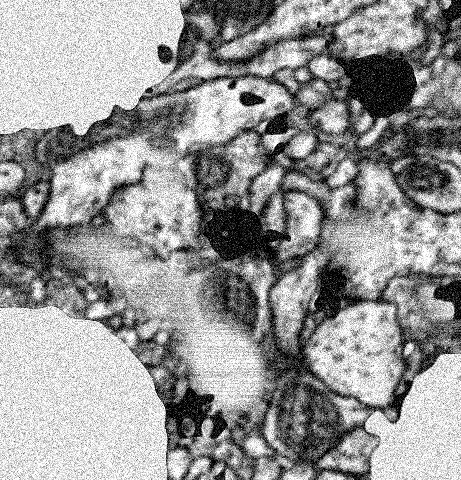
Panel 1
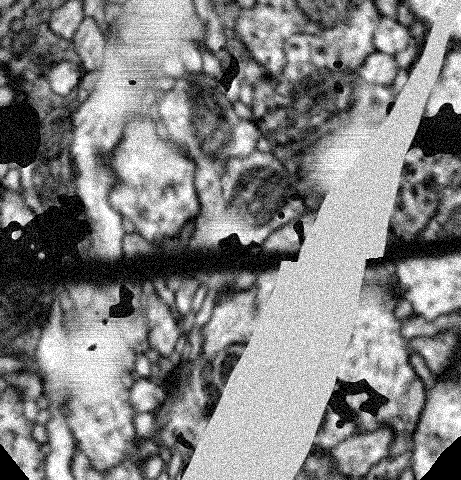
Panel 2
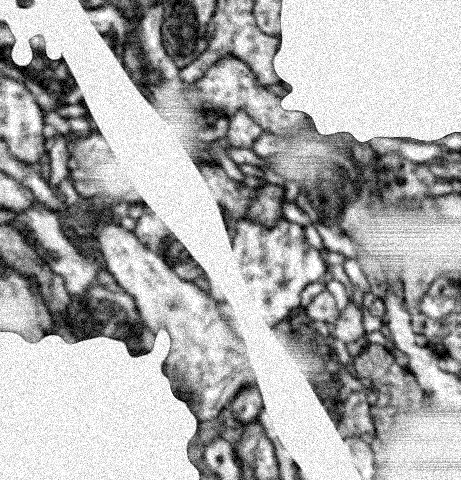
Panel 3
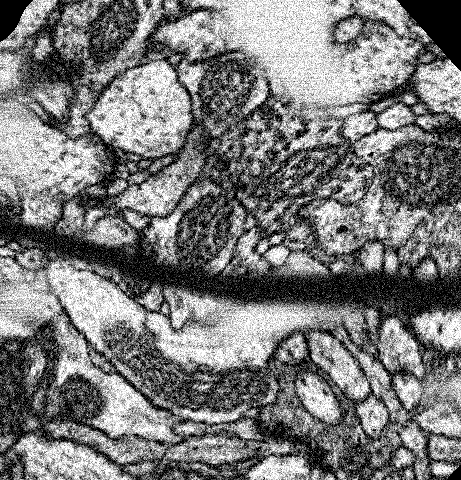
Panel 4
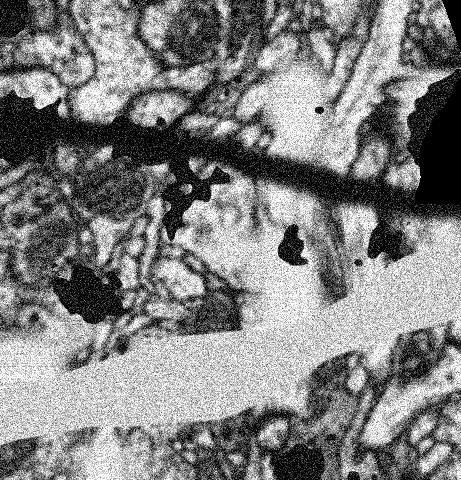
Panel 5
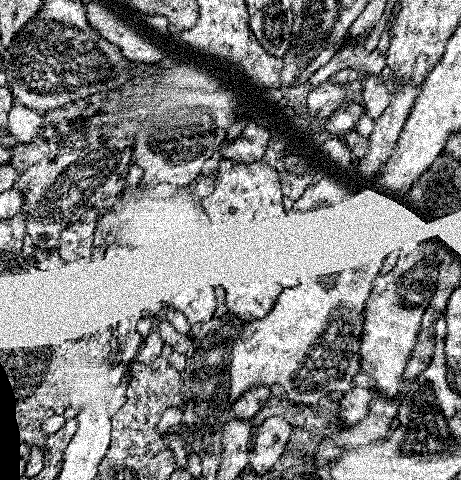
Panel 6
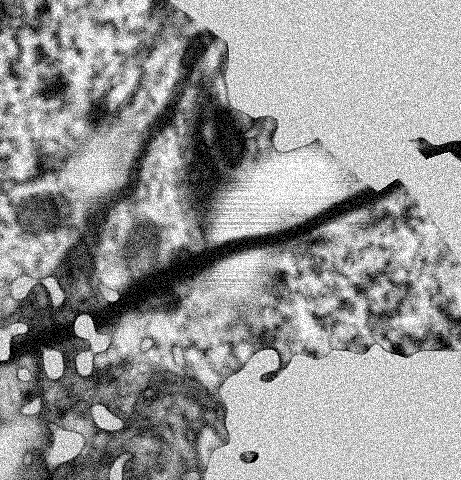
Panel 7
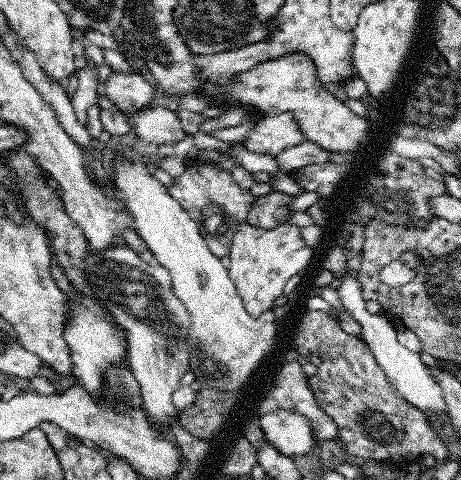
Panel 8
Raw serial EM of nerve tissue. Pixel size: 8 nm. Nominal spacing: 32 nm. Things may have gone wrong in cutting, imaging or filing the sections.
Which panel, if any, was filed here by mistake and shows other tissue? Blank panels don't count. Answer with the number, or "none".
7

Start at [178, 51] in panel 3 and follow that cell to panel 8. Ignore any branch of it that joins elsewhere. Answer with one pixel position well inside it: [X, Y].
[225, 12]

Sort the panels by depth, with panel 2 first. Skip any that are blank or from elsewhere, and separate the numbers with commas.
2, 4, 1, 6, 5, 8, 3

